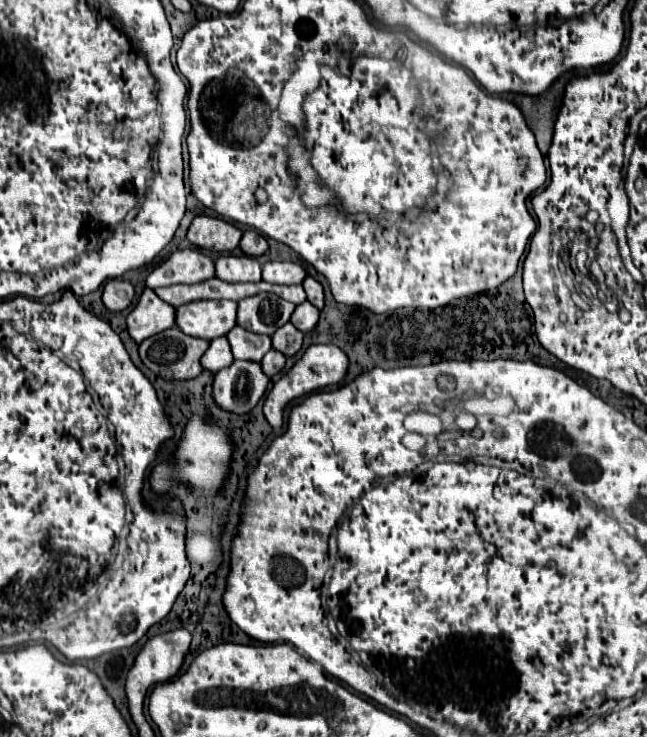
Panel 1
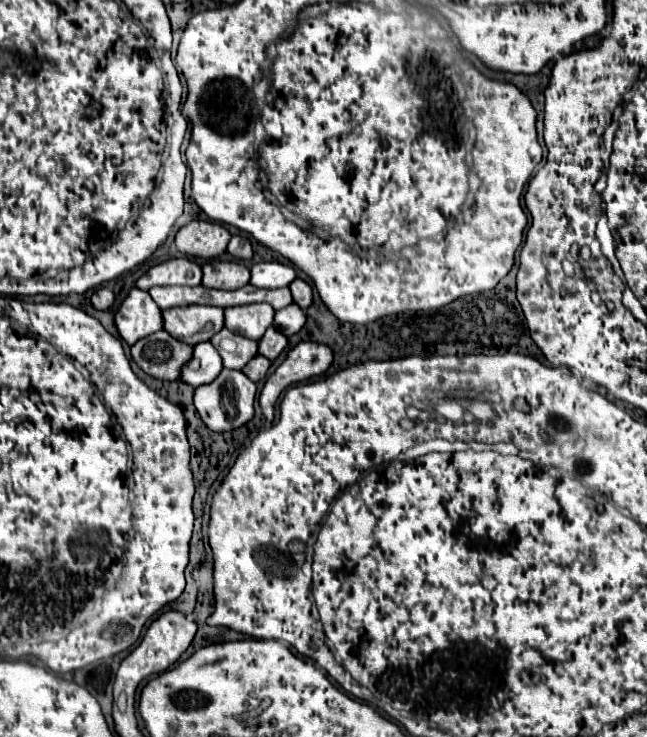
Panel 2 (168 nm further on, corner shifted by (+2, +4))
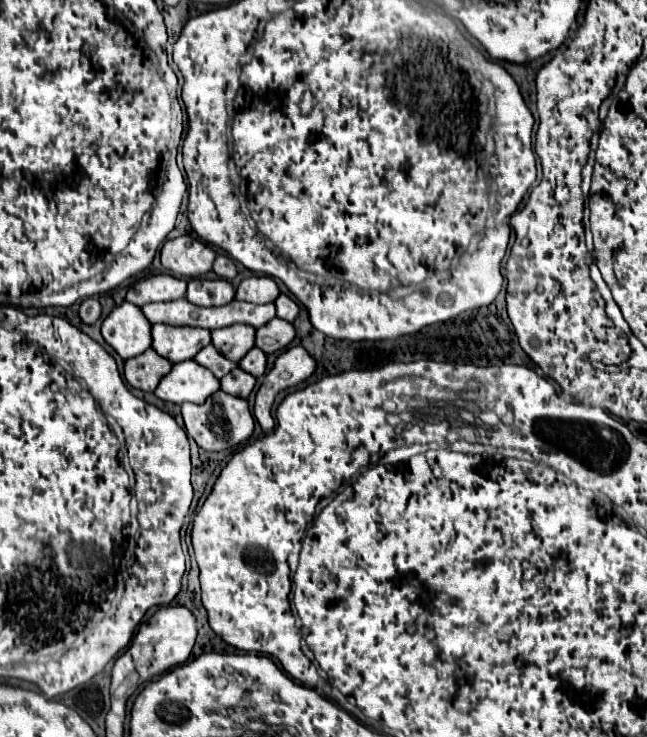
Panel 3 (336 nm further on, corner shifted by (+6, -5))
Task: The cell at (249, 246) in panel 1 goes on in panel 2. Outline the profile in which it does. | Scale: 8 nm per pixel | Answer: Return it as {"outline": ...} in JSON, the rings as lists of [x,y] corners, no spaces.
{"outline":[[[238,235],[232,237],[226,251],[228,251],[232,257],[240,259],[240,261],[252,259],[252,245],[250,245],[250,239],[246,239],[246,237],[238,237]]]}

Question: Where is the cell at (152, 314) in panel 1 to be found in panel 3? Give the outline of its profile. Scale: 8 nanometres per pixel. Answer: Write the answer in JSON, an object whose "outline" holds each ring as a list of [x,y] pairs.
{"outline":[[[124,302],[102,322],[102,336],[120,354],[120,358],[128,360],[152,346],[150,328],[152,324],[146,320],[140,306]]]}

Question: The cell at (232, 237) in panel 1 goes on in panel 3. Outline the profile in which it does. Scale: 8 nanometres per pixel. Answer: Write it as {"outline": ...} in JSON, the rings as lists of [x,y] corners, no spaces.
{"outline":[[[180,236],[168,240],[162,248],[162,266],[172,274],[184,278],[198,278],[206,276],[212,270],[216,252],[202,240],[194,236]]]}

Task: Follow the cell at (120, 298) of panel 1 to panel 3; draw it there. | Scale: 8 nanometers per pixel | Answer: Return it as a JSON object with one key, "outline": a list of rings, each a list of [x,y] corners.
{"outline":[[[86,298],[80,306],[80,318],[84,324],[94,324],[100,318],[100,302],[96,298]]]}

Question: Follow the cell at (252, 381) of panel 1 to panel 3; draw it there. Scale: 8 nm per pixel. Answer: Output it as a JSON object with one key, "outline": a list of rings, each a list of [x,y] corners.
{"outline":[[[222,390],[214,392],[210,398],[206,398],[204,404],[184,402],[182,404],[182,416],[184,416],[188,436],[194,438],[200,448],[210,450],[210,452],[232,448],[232,446],[244,442],[254,430],[254,418],[250,414],[248,402],[244,398],[230,396],[230,394],[222,392]]]}

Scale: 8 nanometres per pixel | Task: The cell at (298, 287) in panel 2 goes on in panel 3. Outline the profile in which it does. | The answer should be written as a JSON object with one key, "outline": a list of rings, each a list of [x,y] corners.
{"outline":[[[280,294],[274,304],[276,304],[276,316],[284,318],[288,322],[294,322],[298,318],[298,314],[300,314],[300,306],[286,294]]]}

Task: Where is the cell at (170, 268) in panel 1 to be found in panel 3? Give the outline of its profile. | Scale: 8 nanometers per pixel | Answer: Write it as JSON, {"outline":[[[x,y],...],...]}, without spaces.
{"outline":[[[156,274],[148,276],[140,282],[136,282],[128,294],[126,300],[142,306],[148,302],[162,302],[162,300],[178,300],[186,296],[186,280],[176,278],[172,274]]]}

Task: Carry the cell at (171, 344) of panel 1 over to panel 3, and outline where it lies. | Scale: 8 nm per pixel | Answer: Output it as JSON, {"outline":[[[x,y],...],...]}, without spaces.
{"outline":[[[148,348],[140,356],[126,360],[124,376],[126,376],[126,382],[132,388],[138,388],[138,390],[144,390],[144,392],[154,392],[158,382],[170,370],[172,370],[172,362],[166,360],[164,356],[156,354],[154,348]]]}

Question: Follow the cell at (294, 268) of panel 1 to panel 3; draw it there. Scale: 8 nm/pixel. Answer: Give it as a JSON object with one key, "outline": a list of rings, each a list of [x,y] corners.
{"outline":[[[250,276],[244,278],[236,290],[236,298],[238,300],[246,300],[246,302],[254,302],[254,304],[266,304],[266,302],[274,302],[280,294],[278,284],[268,278],[268,276]]]}

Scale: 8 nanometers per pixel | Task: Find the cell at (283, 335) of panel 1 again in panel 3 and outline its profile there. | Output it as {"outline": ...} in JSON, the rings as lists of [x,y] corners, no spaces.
{"outline":[[[252,348],[242,360],[240,360],[240,368],[250,372],[252,376],[262,376],[266,372],[266,354],[258,348]]]}

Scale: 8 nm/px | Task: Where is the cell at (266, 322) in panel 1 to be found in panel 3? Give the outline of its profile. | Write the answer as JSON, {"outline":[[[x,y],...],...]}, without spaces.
{"outline":[[[232,324],[212,330],[212,344],[230,360],[244,358],[256,340],[256,330],[250,324]]]}

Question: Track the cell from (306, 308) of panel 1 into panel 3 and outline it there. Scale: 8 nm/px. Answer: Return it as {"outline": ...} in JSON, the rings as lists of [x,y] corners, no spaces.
{"outline":[[[274,318],[256,330],[256,346],[260,350],[264,350],[266,354],[278,352],[278,350],[288,348],[290,342],[294,340],[294,336],[296,336],[296,332],[290,322],[282,320],[282,318]]]}

